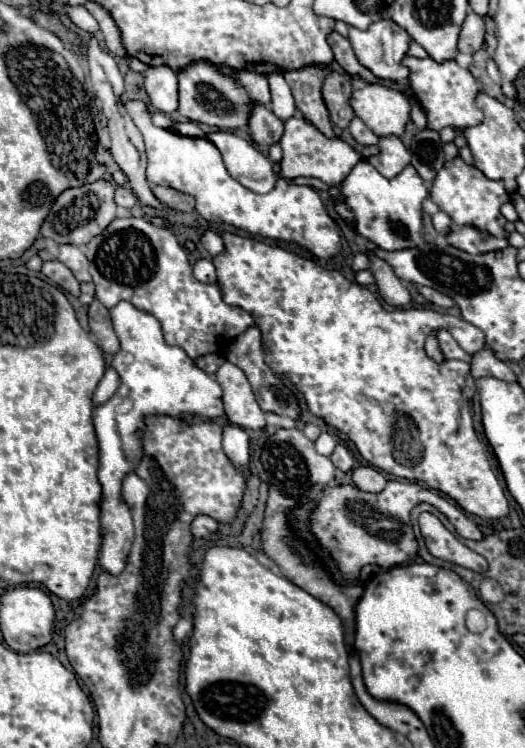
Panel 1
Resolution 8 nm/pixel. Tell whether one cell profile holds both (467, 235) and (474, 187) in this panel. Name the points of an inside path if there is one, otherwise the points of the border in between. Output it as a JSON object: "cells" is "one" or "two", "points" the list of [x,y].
{"cells":"two","points":[[454,225],[458,227],[473,225],[475,228],[480,228],[493,236],[508,239]]}

